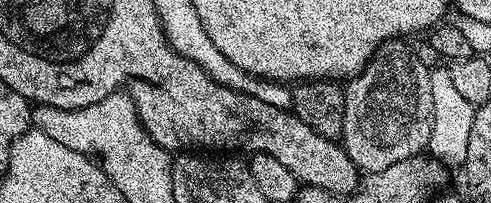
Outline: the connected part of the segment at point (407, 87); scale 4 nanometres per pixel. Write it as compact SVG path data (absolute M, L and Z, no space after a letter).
M400 39L385 41L366 67L343 86L344 122L340 137L345 151L365 174L421 156L429 148L435 107L430 69L414 55L412 45Z

